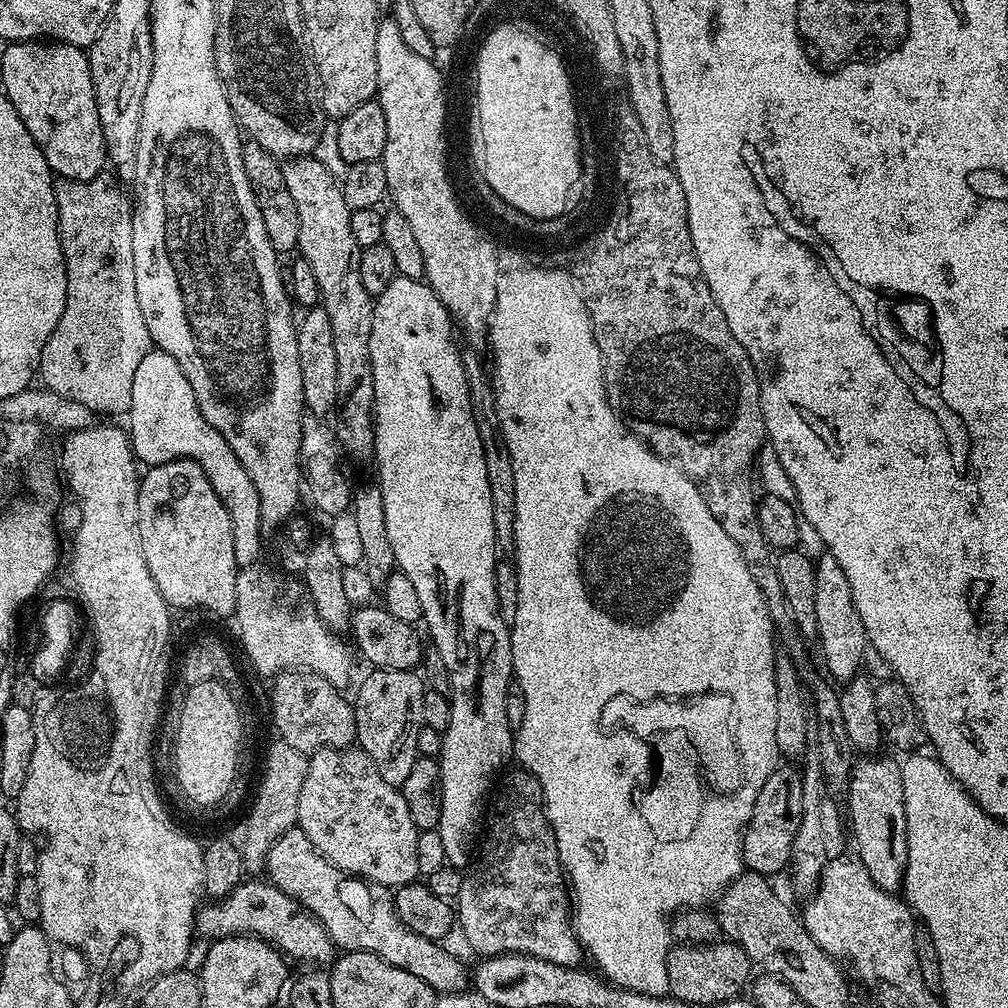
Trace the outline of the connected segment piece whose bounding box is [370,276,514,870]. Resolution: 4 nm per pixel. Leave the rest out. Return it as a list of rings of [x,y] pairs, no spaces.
[[[396,276],[386,290],[375,297],[372,305],[374,326],[370,326],[370,362],[374,370],[374,423],[376,425],[376,455],[374,465],[380,475],[378,487],[382,494],[382,506],[386,510],[386,534],[390,537],[390,547],[394,549],[396,567],[410,578],[410,586],[418,593],[418,602],[422,602],[422,624],[428,627],[432,635],[431,647],[442,654],[442,662],[446,662],[446,670],[450,674],[452,691],[450,699],[450,726],[442,733],[444,748],[439,754],[440,777],[442,778],[442,818],[438,829],[442,838],[442,847],[446,849],[446,862],[452,868],[467,869],[474,859],[478,848],[478,841],[482,836],[482,817],[486,812],[486,805],[490,800],[490,793],[497,779],[496,771],[504,764],[504,759],[510,756],[514,748],[514,729],[508,725],[506,718],[506,698],[514,684],[512,675],[512,633],[509,621],[502,618],[498,606],[496,593],[496,566],[498,563],[498,549],[496,547],[496,531],[494,530],[494,506],[490,498],[490,481],[486,478],[486,454],[482,446],[482,438],[478,426],[472,417],[470,394],[466,382],[466,370],[460,361],[461,349],[456,348],[452,341],[454,321],[448,315],[446,306],[436,297],[434,290],[424,280],[411,280],[405,276]]]

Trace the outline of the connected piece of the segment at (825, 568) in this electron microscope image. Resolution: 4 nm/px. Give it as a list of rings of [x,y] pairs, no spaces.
[[[825,554],[815,561],[815,565],[814,614],[818,618],[815,639],[820,640],[820,652],[824,655],[829,674],[833,676],[831,679],[843,686],[861,671],[864,651],[869,646],[866,626],[862,626],[858,606],[854,606],[854,594],[850,594],[850,580],[846,578],[846,570],[838,564],[838,558]]]

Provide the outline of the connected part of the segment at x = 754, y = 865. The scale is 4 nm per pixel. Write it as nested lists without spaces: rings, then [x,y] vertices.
[[[777,766],[770,774],[770,778],[762,786],[762,790],[756,796],[756,805],[750,809],[750,815],[744,831],[744,866],[749,872],[767,878],[774,877],[775,872],[780,872],[792,863],[792,847],[794,838],[798,834],[800,826],[800,814],[802,812],[802,782],[801,773],[792,768]]]

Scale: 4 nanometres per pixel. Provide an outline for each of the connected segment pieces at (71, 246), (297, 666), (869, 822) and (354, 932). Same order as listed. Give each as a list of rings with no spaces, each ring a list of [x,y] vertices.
[[[101,174],[89,180],[55,181],[56,205],[60,241],[68,281],[66,282],[66,310],[58,318],[58,326],[46,346],[42,346],[42,358],[38,369],[43,387],[62,398],[88,406],[101,417],[123,417],[130,410],[130,394],[134,390],[134,373],[142,358],[154,345],[150,330],[146,330],[146,318],[142,318],[142,306],[138,306],[138,286],[134,286],[134,226],[132,225],[133,201],[120,189],[120,184],[109,174]]]
[[[261,562],[254,566],[246,566],[239,569],[236,574],[234,621],[236,620],[237,626],[240,627],[240,644],[244,647],[246,660],[262,675],[275,678],[289,670],[313,672],[326,678],[334,687],[347,689],[348,679],[352,676],[353,653],[350,648],[348,653],[347,646],[340,641],[341,637],[328,628],[326,622],[322,622],[322,618],[318,618],[318,610],[314,610],[312,597],[303,583],[297,577],[295,580],[276,568],[267,568],[266,564]]]
[[[868,754],[857,759],[848,777],[848,820],[852,823],[855,855],[866,866],[866,874],[882,890],[899,893],[904,886],[906,858],[908,857],[908,827],[904,801],[905,773],[888,756]]]
[[[299,826],[282,834],[278,838],[278,842],[274,842],[274,846],[270,846],[266,876],[275,888],[293,896],[311,916],[316,918],[337,949],[344,952],[378,954],[378,958],[399,968],[405,968],[407,972],[414,974],[414,978],[422,978],[422,982],[429,984],[438,994],[460,994],[469,987],[469,969],[468,972],[464,969],[463,962],[454,953],[447,952],[443,948],[445,946],[443,943],[430,938],[422,938],[422,934],[414,934],[414,930],[410,930],[402,922],[402,918],[398,918],[393,889],[361,880],[358,876],[349,876],[347,872],[334,866],[312,845],[310,838],[306,838],[306,834]]]

